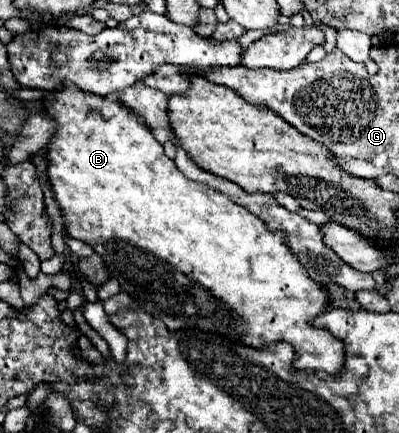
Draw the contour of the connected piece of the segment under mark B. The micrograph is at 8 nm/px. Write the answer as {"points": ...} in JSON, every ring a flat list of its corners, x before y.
{"points":[[66,83,64,89,54,91,52,97,44,97,42,101,44,101,44,113,56,121,56,133,52,135,52,139,46,145,46,157,48,157,46,159,48,161,46,179,52,187,52,193,54,193,54,199,60,207,60,211,64,215,64,227,72,239,78,239,78,241,92,245,92,249,104,259,110,275,114,275,120,281,122,291,126,291,140,307,144,307,156,319,162,319,164,325,168,327,168,331,176,331,184,325,198,325,202,329,210,329,210,331,220,333,232,341,252,345,252,347,260,347,260,345,264,347,268,343,286,341,298,353,298,359,294,361,296,369,326,371,330,375,336,375,336,371,344,363,344,345,340,345,340,339,330,335,330,331,314,329,310,325,312,317,320,315,320,311,326,311,326,299,328,299,326,291,322,289,322,285,308,279,308,273,304,271,304,267,300,267,300,263,296,263,292,259,288,247,284,245,284,233,268,231,268,227,264,227,264,221,260,221,256,215,252,215,246,207,232,203,224,193,220,193,220,191,216,191,204,183,196,183,196,181,186,179,176,169,174,161,164,155,162,145,154,139,148,125,142,123,140,117,122,101,118,101,118,99,112,101,108,97,100,97,100,95,92,95,88,91,80,91,78,87,72,87,72,83]]}

